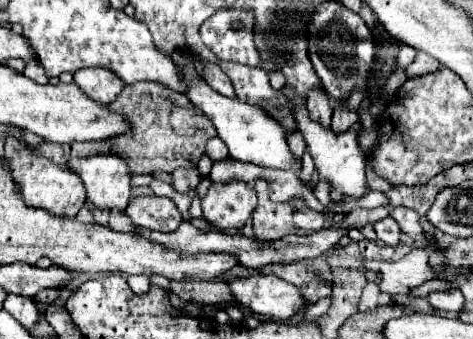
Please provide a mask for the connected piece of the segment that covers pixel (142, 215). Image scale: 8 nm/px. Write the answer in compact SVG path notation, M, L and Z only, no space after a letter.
M156 195L136 197L130 201L126 209L134 225L140 225L152 231L170 233L170 231L176 231L176 227L184 221L178 207L168 197L156 197Z

